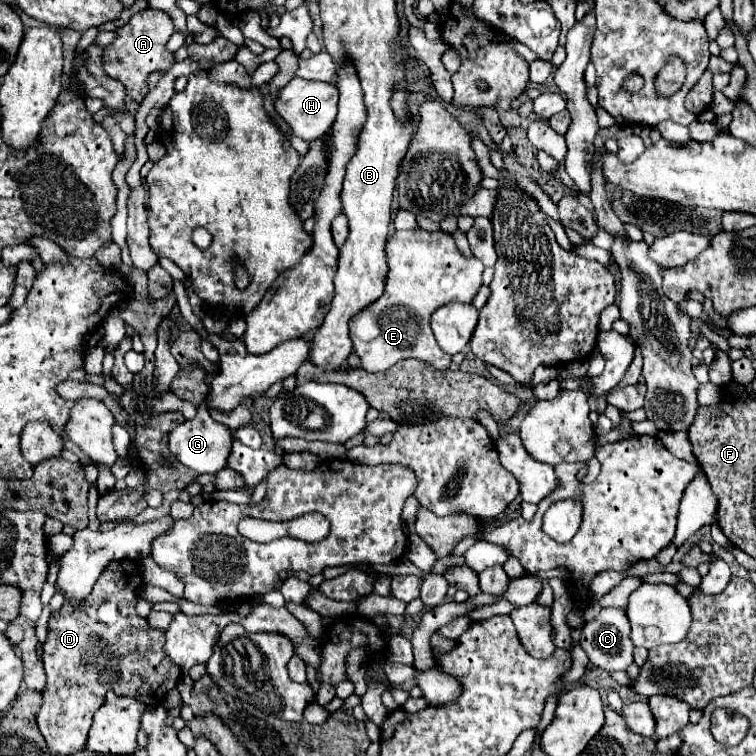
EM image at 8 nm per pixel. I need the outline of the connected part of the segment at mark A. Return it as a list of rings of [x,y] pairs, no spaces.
[[[147,8],[133,16],[133,22],[117,30],[117,38],[107,46],[103,54],[103,70],[107,76],[121,80],[135,100],[143,100],[147,94],[147,74],[153,70],[169,70],[173,64],[173,54],[165,50],[167,40],[173,34],[173,22],[167,12]]]

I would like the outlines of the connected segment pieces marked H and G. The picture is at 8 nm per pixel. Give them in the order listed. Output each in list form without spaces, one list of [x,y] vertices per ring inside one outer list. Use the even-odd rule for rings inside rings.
[[[293,78],[283,90],[279,100],[275,102],[275,110],[291,124],[295,134],[307,142],[321,140],[323,136],[329,134],[335,116],[337,116],[337,102],[339,94],[337,88],[329,82],[315,82],[315,80],[303,80],[303,78]]]
[[[205,402],[198,406],[197,416],[193,420],[185,420],[169,434],[169,450],[175,456],[175,460],[195,470],[197,474],[217,474],[219,470],[223,470],[227,466],[231,442],[233,442],[231,430],[209,416]]]

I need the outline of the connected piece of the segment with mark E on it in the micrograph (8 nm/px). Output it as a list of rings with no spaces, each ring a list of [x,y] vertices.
[[[415,228],[395,232],[385,252],[389,264],[385,292],[379,300],[355,314],[349,324],[353,348],[361,358],[361,366],[367,372],[385,372],[399,360],[417,358],[439,370],[449,368],[451,356],[439,348],[429,328],[429,318],[447,302],[471,302],[483,284],[481,274],[485,266],[477,258],[467,260],[461,256],[451,234],[441,230],[425,232]]]

